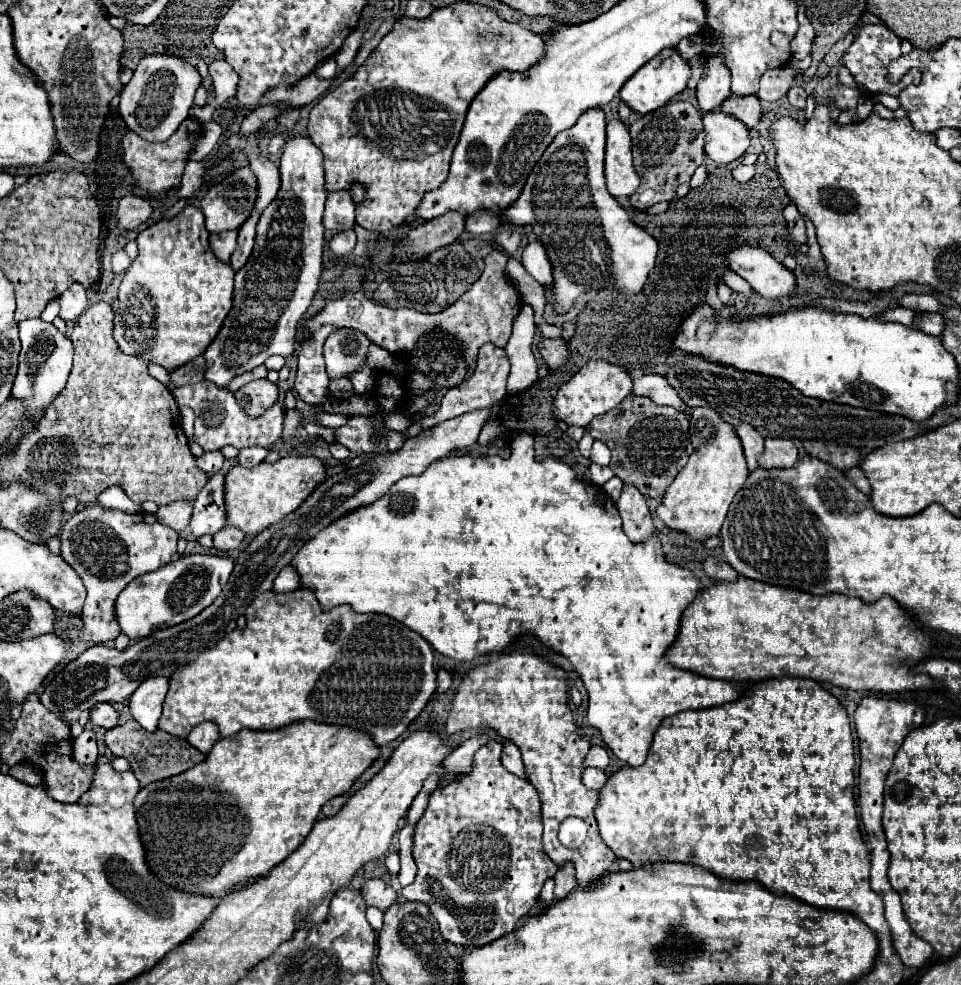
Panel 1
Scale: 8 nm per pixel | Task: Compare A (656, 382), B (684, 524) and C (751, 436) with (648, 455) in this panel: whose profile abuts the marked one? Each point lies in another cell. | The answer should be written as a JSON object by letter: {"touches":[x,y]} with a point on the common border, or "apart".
{"A":{"touches":[660,404]},"B":{"touches":[687,459]},"C":"apart"}

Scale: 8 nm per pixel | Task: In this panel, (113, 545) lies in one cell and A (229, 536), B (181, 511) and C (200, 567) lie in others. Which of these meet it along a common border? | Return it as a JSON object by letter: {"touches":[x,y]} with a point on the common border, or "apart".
{"A":"apart","B":{"touches":[165,524]},"C":{"touches":[127,585]}}

